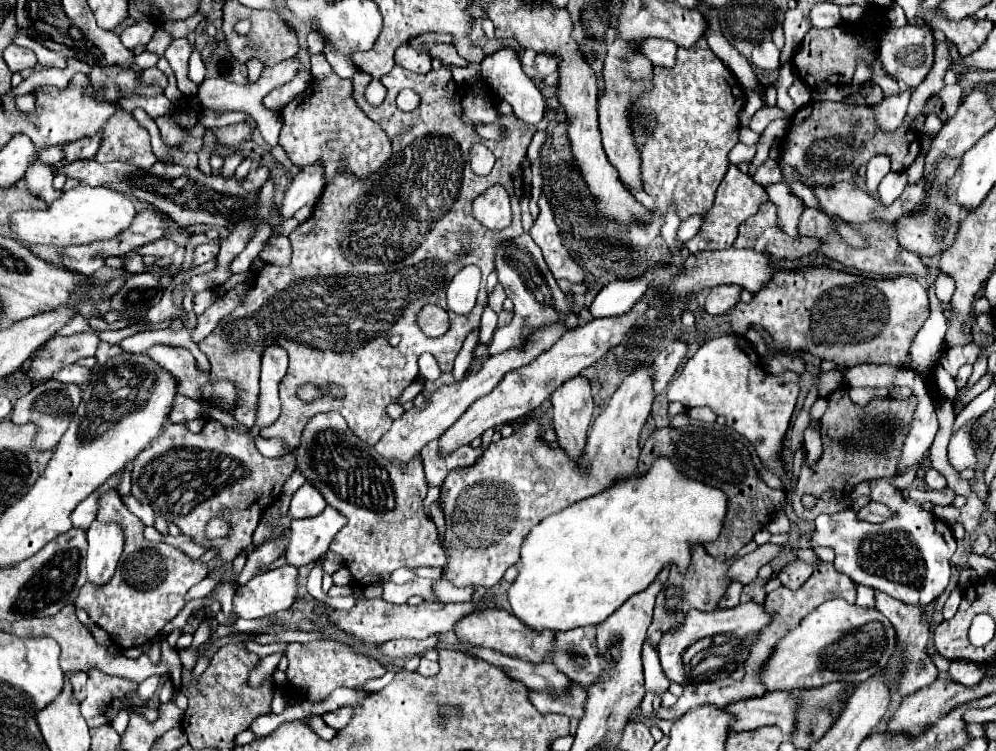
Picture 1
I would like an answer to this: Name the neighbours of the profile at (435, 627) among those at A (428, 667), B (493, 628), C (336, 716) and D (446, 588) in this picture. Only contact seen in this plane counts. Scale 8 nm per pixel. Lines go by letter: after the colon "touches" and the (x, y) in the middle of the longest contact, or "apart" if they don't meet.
A: apart
B: touches (464, 617)
C: apart
D: touches (453, 601)

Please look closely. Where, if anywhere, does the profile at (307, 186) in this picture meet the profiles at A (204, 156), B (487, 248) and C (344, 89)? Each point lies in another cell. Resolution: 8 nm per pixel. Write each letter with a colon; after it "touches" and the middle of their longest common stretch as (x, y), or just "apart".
A: apart
B: touches (320, 196)
C: touches (318, 168)

